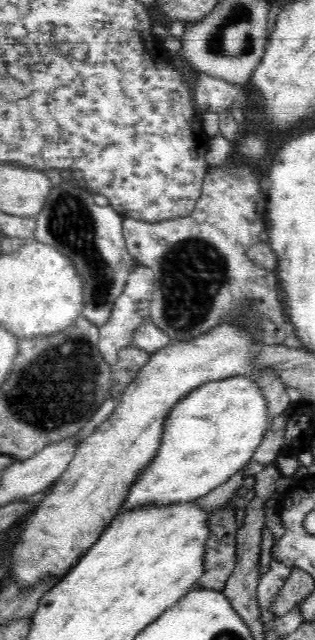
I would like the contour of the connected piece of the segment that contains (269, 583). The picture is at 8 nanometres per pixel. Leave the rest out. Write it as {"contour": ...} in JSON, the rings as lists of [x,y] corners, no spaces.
{"contour":[[[271,557],[268,571],[260,576],[257,587],[258,606],[261,612],[269,613],[272,609],[271,605],[275,601],[275,595],[287,581],[289,573],[291,573],[291,567],[284,565],[283,561],[276,557]]]}

